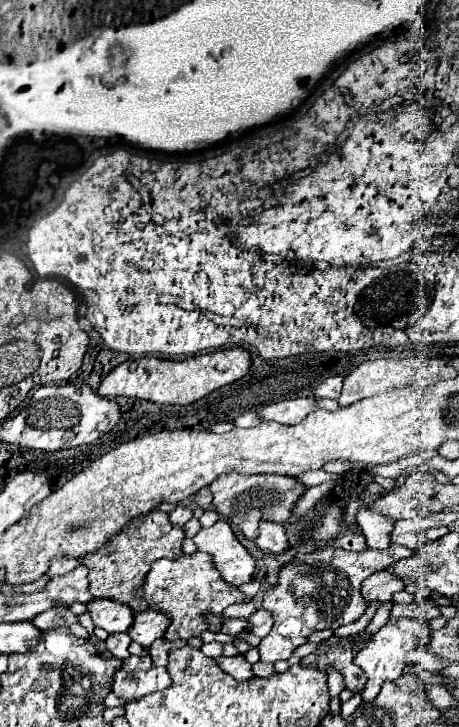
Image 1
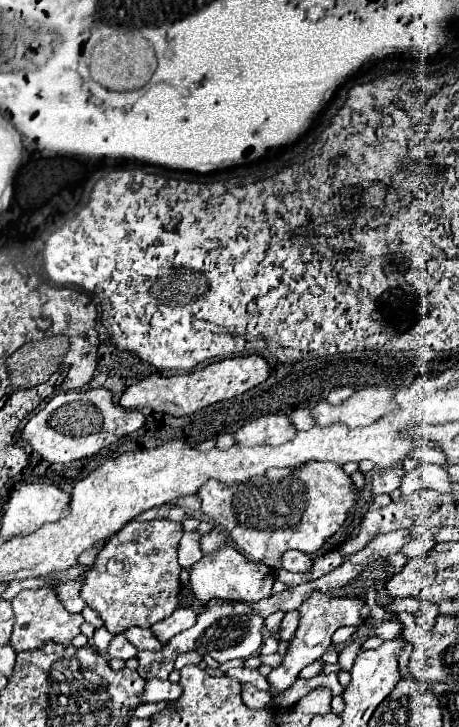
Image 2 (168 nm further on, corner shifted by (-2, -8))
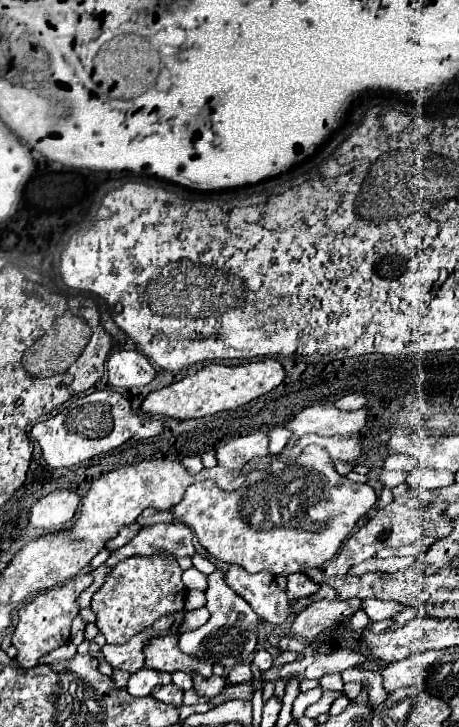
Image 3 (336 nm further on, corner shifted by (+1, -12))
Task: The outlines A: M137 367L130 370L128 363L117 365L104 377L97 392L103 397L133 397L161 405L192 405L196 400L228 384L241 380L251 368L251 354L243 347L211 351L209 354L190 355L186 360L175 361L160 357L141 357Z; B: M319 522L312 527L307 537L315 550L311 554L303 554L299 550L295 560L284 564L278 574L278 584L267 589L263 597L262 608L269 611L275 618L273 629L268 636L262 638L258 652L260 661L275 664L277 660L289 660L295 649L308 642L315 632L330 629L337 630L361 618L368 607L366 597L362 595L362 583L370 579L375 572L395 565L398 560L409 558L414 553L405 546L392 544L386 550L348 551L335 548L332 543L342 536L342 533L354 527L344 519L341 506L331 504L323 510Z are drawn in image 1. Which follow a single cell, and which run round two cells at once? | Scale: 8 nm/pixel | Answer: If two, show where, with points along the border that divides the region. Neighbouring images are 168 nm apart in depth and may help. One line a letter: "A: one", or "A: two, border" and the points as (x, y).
A: one
B: one

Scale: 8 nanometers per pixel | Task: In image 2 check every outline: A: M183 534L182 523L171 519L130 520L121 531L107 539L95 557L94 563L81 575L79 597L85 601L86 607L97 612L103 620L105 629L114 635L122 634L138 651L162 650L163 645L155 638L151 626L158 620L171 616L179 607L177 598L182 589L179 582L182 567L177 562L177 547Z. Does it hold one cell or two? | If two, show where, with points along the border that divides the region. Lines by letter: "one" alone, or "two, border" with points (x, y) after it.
A: two, border (150, 629), (131, 625), (122, 633)

